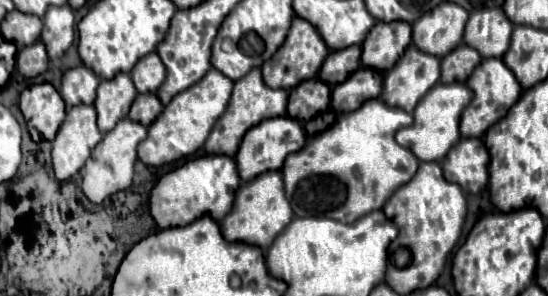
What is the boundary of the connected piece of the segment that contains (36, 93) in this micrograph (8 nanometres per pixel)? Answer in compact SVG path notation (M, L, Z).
M42 83L22 91L20 111L34 141L52 141L64 121L66 105L50 83Z

